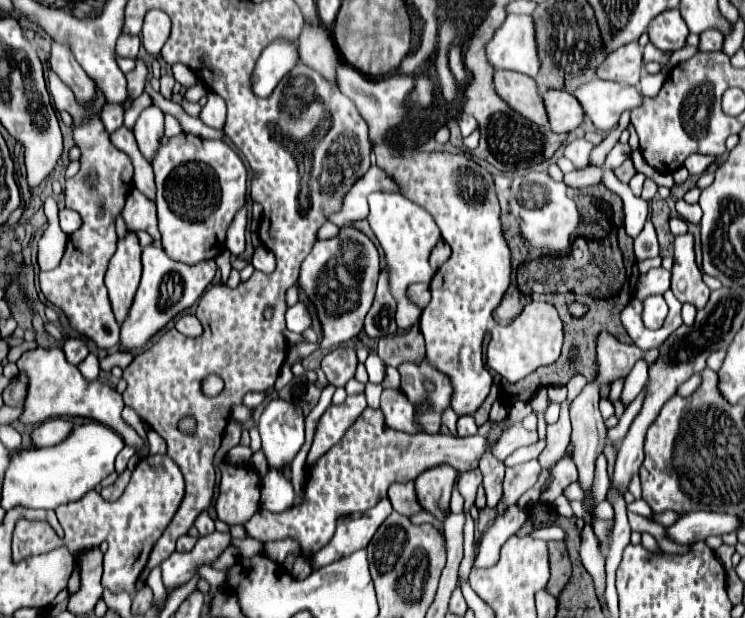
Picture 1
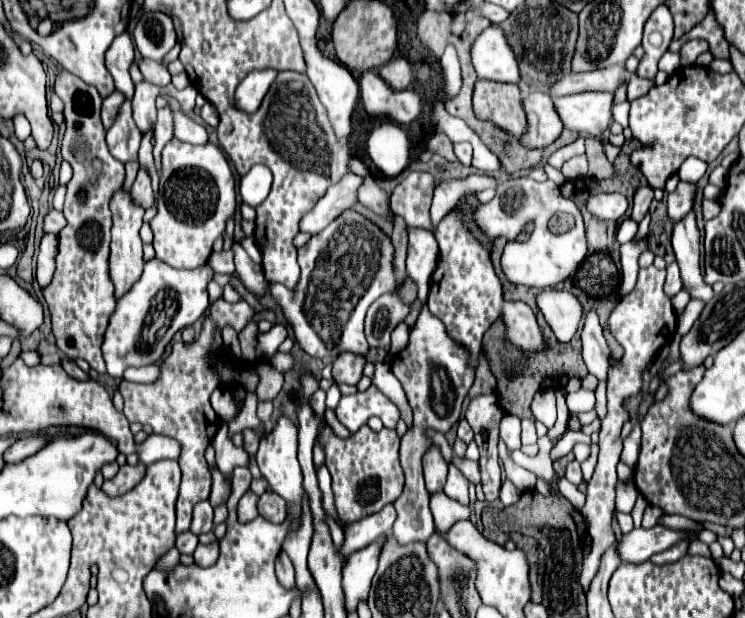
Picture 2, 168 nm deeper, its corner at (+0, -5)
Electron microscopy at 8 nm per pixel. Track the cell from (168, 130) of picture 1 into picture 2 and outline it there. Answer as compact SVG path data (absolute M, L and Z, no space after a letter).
M166 107L158 111L158 119L154 125L154 165L158 173L161 169L162 149L170 139L172 139L172 109Z

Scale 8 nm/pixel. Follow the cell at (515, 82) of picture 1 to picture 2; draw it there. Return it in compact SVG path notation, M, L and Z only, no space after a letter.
M478 79L472 95L474 115L490 121L510 135L526 131L526 113L520 103L520 89L514 83L496 83Z

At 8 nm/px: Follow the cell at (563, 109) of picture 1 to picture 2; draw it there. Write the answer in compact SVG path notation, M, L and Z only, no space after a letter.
M530 93L522 99L526 111L528 129L522 135L522 145L530 149L544 149L562 133L562 121L554 111L552 97L548 93Z

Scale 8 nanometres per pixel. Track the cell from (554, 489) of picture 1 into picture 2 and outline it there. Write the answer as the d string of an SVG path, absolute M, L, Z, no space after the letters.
M572 461L572 463L568 463L568 467L566 467L566 475L564 475L570 483L574 483L574 485L578 485L578 483L582 483L582 471L580 471L580 463L578 461Z

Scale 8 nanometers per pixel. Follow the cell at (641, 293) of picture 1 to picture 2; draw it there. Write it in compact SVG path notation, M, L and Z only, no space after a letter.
M670 263L666 267L668 271L668 277L666 277L666 285L664 285L664 291L668 297L674 297L680 289L682 289L682 277L680 277L680 269L678 269L678 263Z

